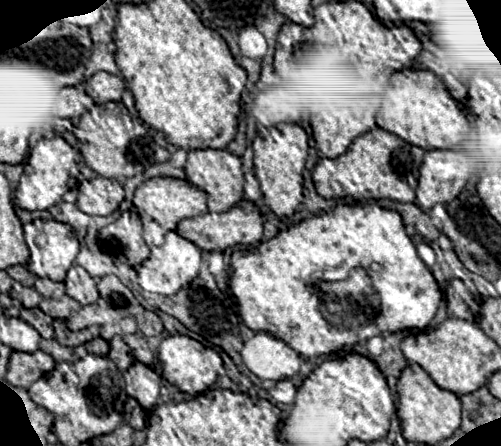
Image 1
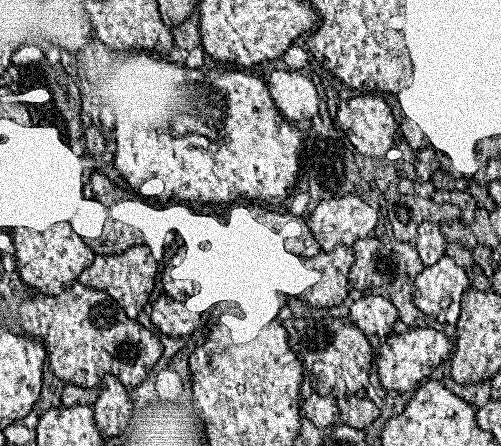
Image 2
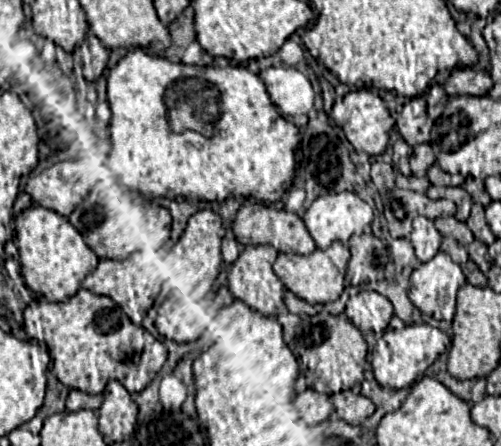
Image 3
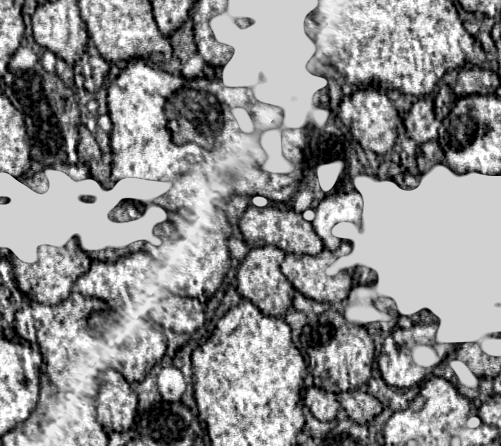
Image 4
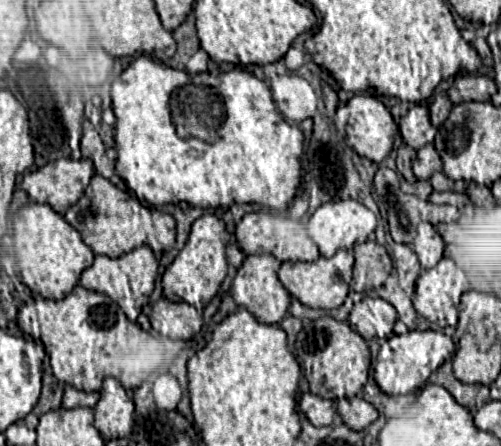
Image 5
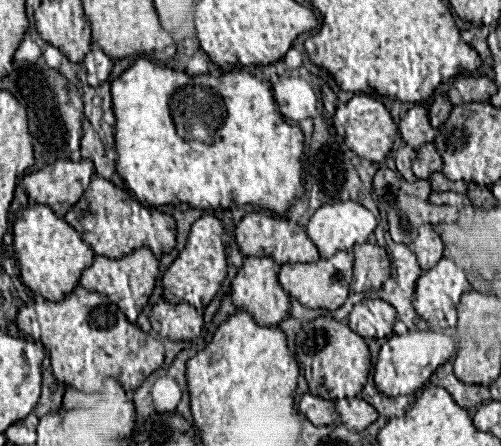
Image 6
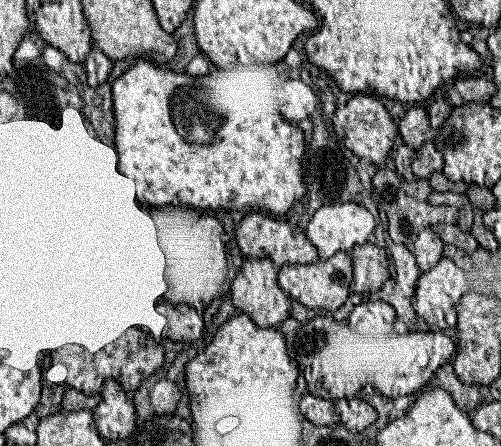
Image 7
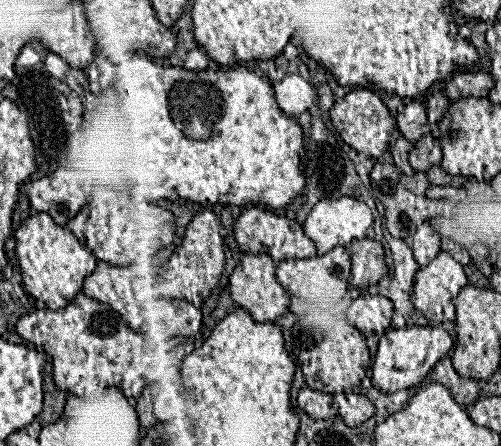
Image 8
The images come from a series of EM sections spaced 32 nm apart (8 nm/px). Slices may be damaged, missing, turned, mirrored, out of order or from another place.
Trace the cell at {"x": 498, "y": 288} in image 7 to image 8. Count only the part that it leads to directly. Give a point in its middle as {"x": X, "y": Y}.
{"x": 500, "y": 281}

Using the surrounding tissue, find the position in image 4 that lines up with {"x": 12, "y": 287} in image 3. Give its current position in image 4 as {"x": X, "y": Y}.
{"x": 4, "y": 288}

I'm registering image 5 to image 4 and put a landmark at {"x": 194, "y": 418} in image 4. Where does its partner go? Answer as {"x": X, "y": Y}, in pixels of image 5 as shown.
{"x": 190, "y": 424}

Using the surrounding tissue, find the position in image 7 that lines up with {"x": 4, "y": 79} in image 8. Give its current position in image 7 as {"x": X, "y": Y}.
{"x": 2, "y": 73}

